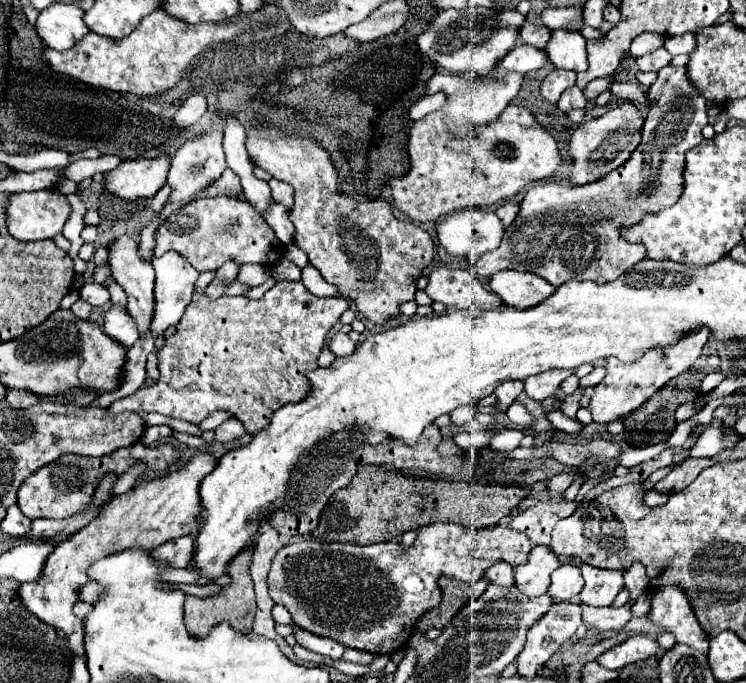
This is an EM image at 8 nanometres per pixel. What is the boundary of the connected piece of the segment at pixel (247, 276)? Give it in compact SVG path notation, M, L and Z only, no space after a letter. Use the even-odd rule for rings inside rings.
M247 263L241 266L237 280L250 287L257 287L271 276L271 272L266 271L264 266Z

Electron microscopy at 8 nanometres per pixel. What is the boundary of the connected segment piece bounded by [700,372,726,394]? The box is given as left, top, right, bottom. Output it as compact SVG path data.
M710 372L704 380L702 380L702 386L700 386L700 392L702 394L706 394L706 392L710 392L710 390L714 390L722 380L724 380L726 376L722 374L722 372Z

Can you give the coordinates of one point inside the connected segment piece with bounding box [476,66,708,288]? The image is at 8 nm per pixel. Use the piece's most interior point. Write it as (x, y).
(561, 233)

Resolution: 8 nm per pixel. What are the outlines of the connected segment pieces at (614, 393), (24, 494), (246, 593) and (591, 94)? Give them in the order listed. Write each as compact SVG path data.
M698 328L696 332L688 332L688 336L682 336L678 342L670 346L646 350L642 358L634 360L630 366L612 356L606 358L606 376L600 384L594 386L594 394L588 404L592 420L600 424L610 424L614 420L620 420L622 416L636 412L656 390L666 386L674 376L688 370L696 362L696 358L700 358L700 352L708 342L708 336L708 328Z
M136 442L136 444L128 446L128 448L120 448L116 452L110 452L108 456L102 456L102 458L82 458L82 456L76 456L76 454L64 454L58 460L46 464L38 472L34 472L20 486L20 490L18 490L18 506L20 506L22 514L28 516L30 520L36 520L36 518L68 518L68 516L80 512L90 502L98 480L106 472L114 472L114 474L120 476L136 460L148 462L148 466L152 470L166 470L178 458L180 458L178 452L168 444L162 444L158 448L148 448L142 442Z
M256 542L250 544L248 548L244 548L238 556L232 558L232 562L228 564L228 576L230 576L230 584L222 588L222 592L206 596L206 598L198 598L192 594L186 594L186 604L184 604L184 622L186 628L192 634L204 636L210 632L210 628L218 622L228 620L234 628L242 630L242 632L250 632L252 628L252 620L254 620L254 612L256 612L256 598L254 598L254 584L252 584L252 576L250 576L250 564L252 564L252 556L256 552Z
M596 78L596 80L592 80L582 92L584 92L586 100L596 100L598 94L606 90L606 86L608 86L608 78Z

